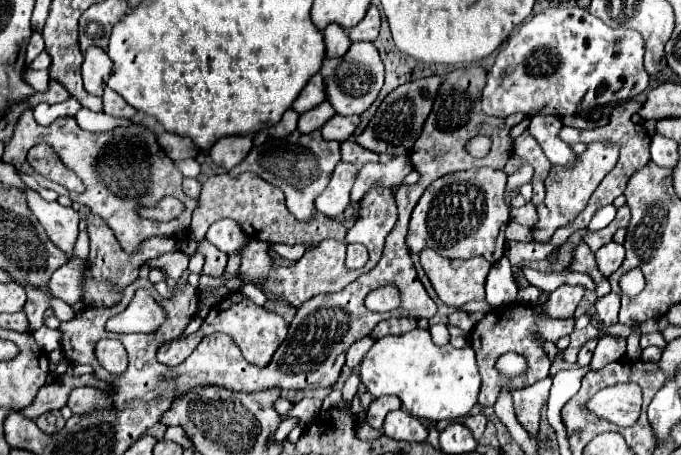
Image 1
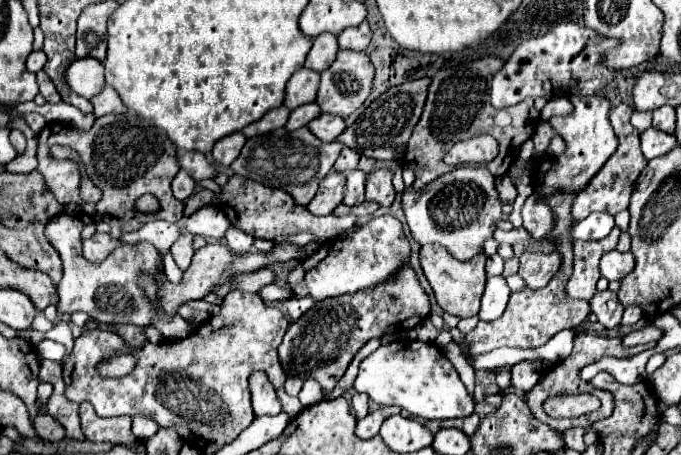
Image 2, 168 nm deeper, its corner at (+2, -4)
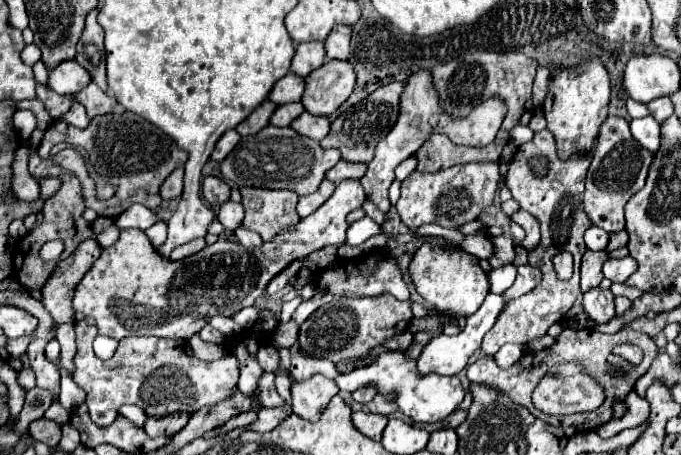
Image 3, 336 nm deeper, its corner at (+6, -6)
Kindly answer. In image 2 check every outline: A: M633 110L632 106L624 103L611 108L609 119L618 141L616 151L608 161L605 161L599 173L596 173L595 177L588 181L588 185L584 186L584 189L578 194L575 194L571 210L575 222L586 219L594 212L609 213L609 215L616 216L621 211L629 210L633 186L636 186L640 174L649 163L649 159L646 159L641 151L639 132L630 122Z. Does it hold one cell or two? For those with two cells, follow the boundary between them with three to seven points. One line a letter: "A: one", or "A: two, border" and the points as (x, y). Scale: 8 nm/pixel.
A: one

